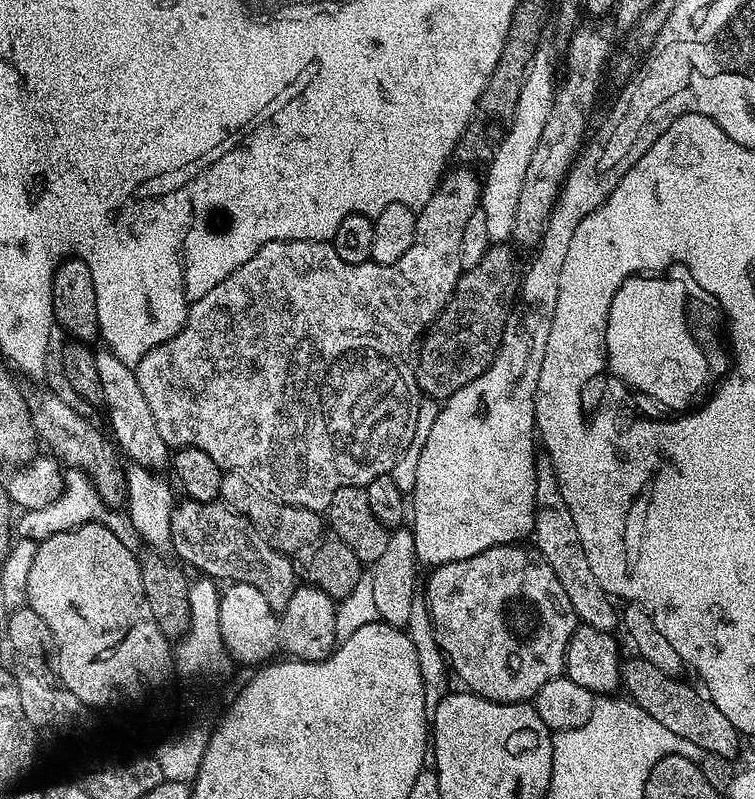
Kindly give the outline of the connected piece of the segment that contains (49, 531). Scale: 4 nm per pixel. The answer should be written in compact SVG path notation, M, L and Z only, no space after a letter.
M69 467L62 476L62 487L59 493L40 508L29 508L21 511L14 520L14 532L17 537L31 542L39 542L50 538L62 530L77 528L80 524L101 524L111 530L122 541L122 546L133 550L141 547L142 541L136 534L136 527L123 511L113 505L102 502L98 490L90 482L90 478L77 468Z

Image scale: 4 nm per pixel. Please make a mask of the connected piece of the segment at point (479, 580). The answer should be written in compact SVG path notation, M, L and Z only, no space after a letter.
M519 543L514 544L503 544L502 546L494 546L490 550L482 550L482 554L474 554L474 558L462 558L461 560L455 560L449 564L442 564L431 569L432 577L428 580L428 596L426 595L426 603L428 606L428 617L432 623L432 637L436 640L436 645L440 648L441 652L444 654L444 659L450 665L451 671L454 673L456 671L456 676L461 680L463 687L469 692L476 693L477 696L486 698L487 700L493 700L499 704L523 704L525 702L535 701L538 690L542 690L542 686L546 686L546 682L550 682L555 678L555 676L561 675L564 672L564 655L568 649L568 643L572 637L572 633L576 631L578 627L578 621L574 610L570 606L570 598L566 598L566 590L562 590L562 582L558 582L558 578L554 574L554 570L550 570L550 566L545 562L544 557L540 555L539 552L533 550L531 547L524 548L528 546L521 546Z

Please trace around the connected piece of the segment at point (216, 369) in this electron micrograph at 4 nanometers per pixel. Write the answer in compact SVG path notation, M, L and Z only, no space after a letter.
M456 166L441 179L430 202L419 209L414 242L410 250L398 258L398 262L351 264L342 262L331 243L322 240L275 240L262 246L258 254L254 254L250 262L238 266L234 274L222 278L214 290L202 294L198 302L190 305L182 330L174 334L174 338L155 344L134 369L138 386L142 386L142 394L146 394L150 414L154 414L154 422L158 422L158 434L162 434L169 449L206 450L206 454L210 454L210 458L214 458L222 470L244 473L275 500L318 513L327 510L339 488L366 486L374 478L389 475L395 464L407 453L404 451L411 446L412 440L417 439L416 419L422 393L416 385L414 349L432 327L433 320L439 316L460 281L462 233L466 230L466 222L470 222L470 218L480 208L481 199L481 177L476 177L472 172L475 171L471 167Z

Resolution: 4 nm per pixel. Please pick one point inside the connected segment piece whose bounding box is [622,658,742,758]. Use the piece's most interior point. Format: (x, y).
(690, 714)

